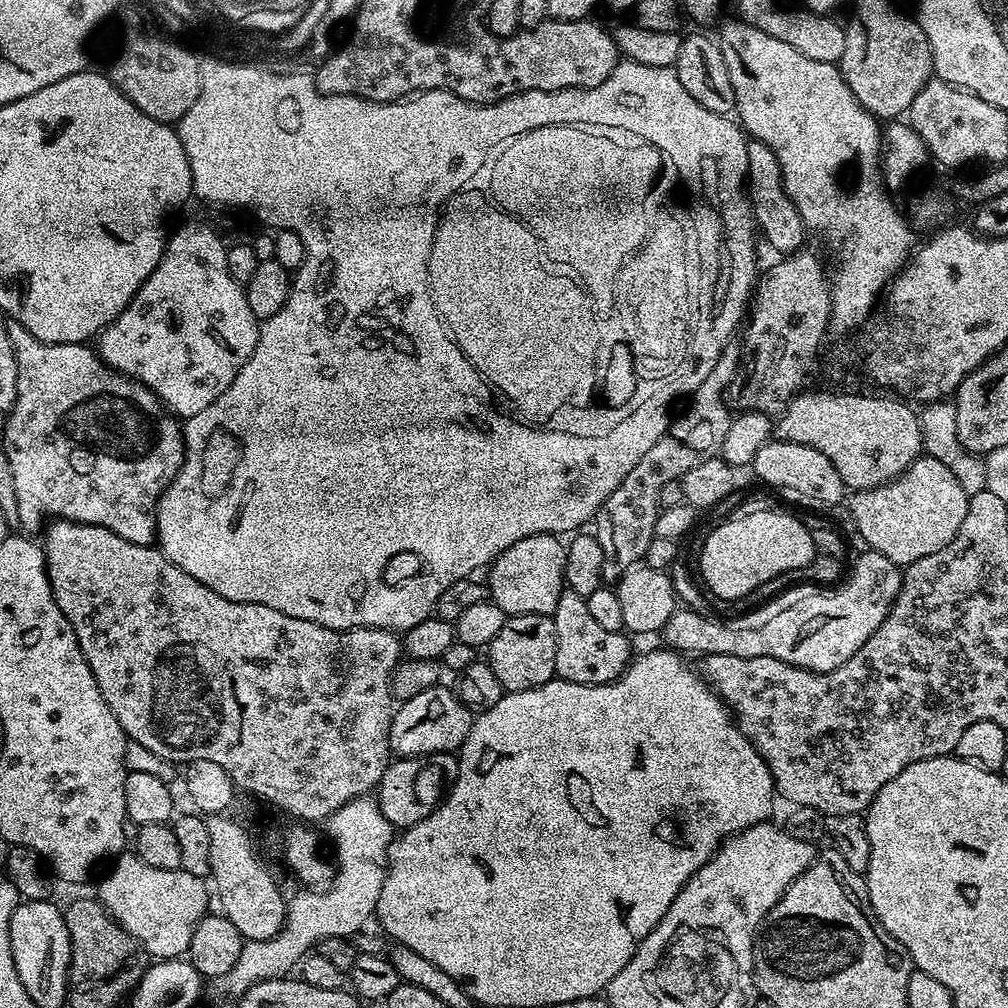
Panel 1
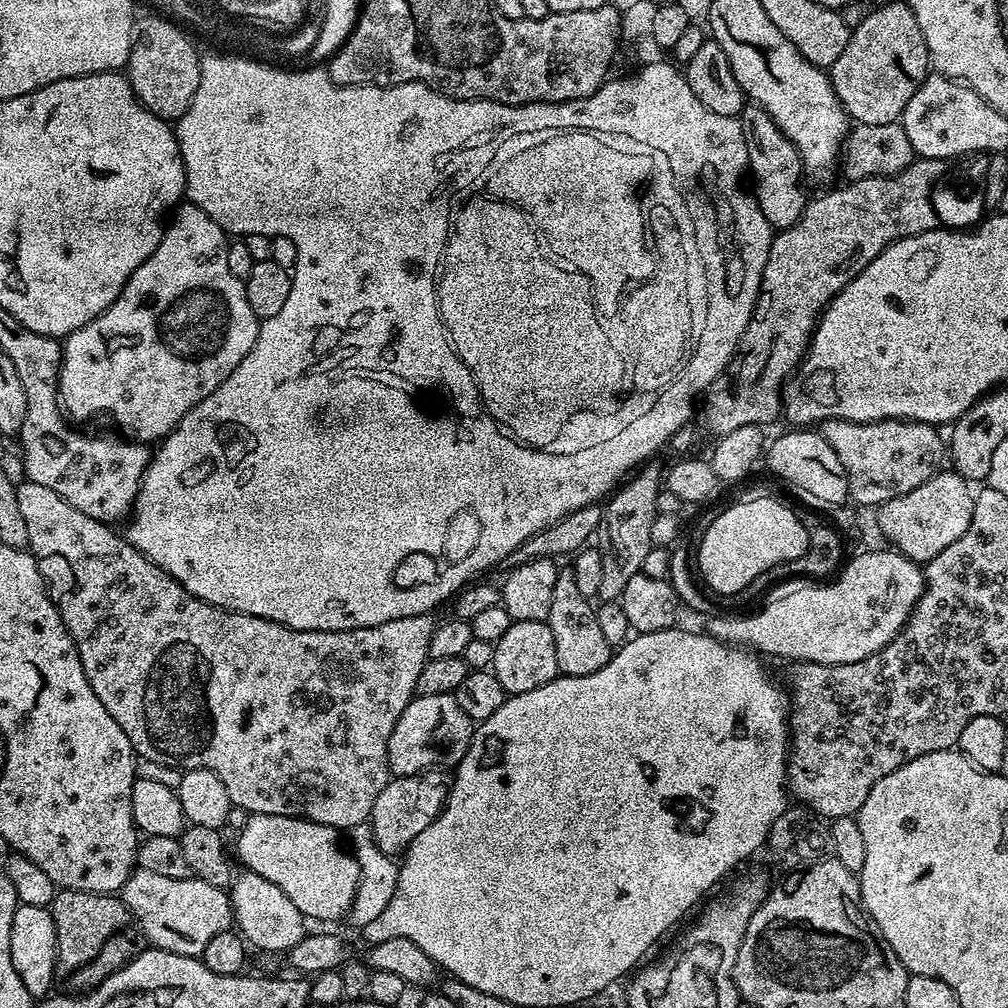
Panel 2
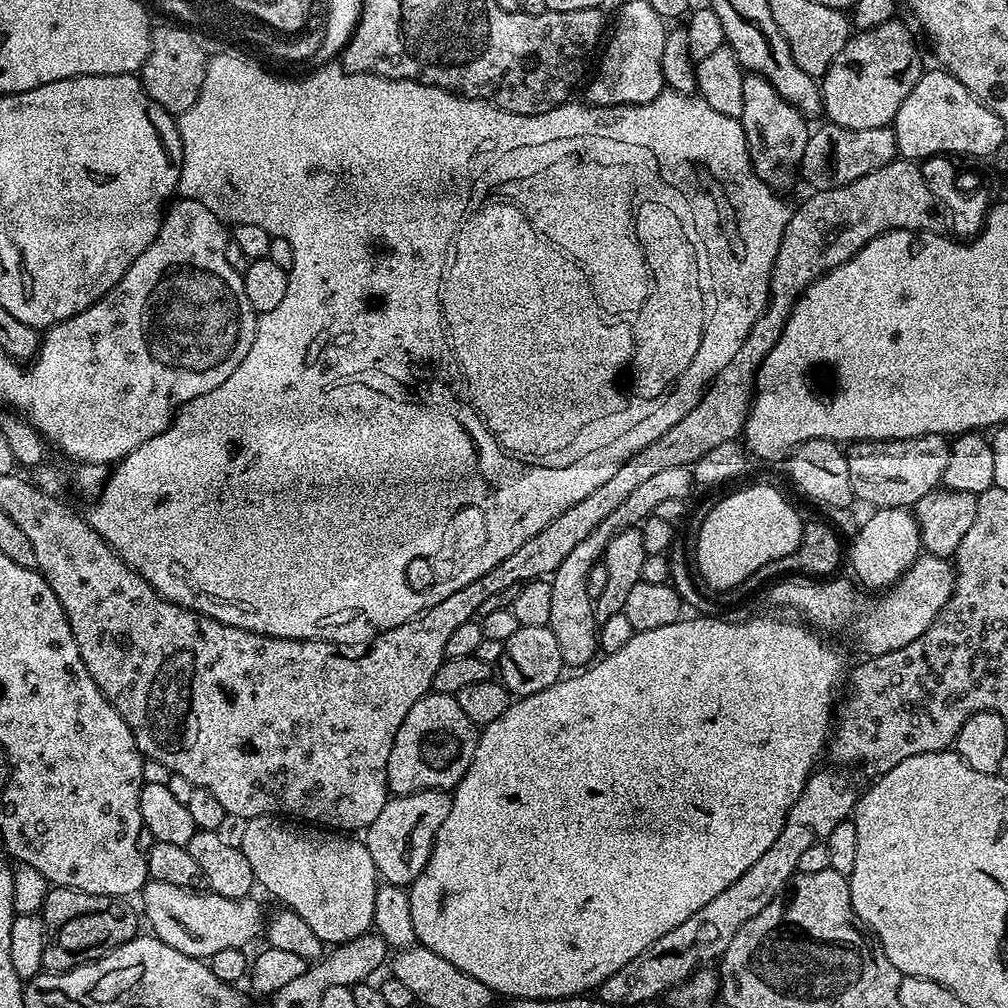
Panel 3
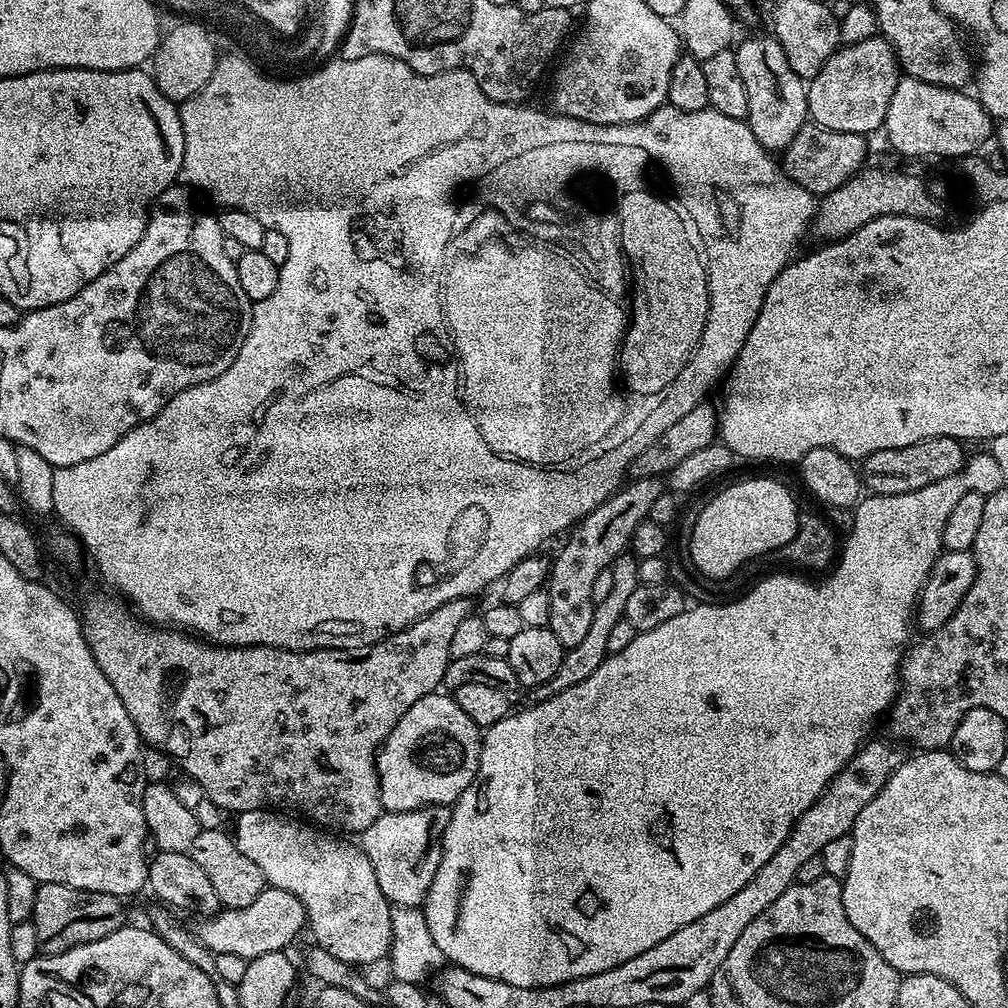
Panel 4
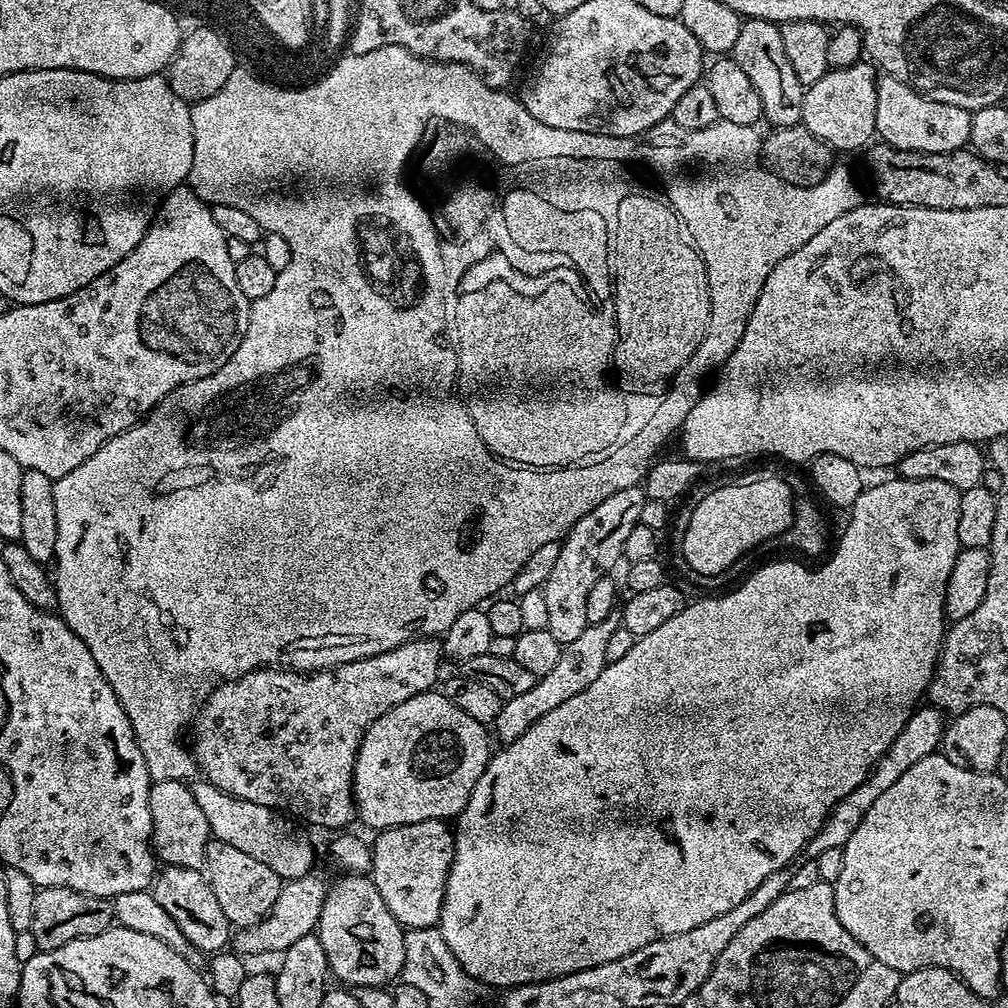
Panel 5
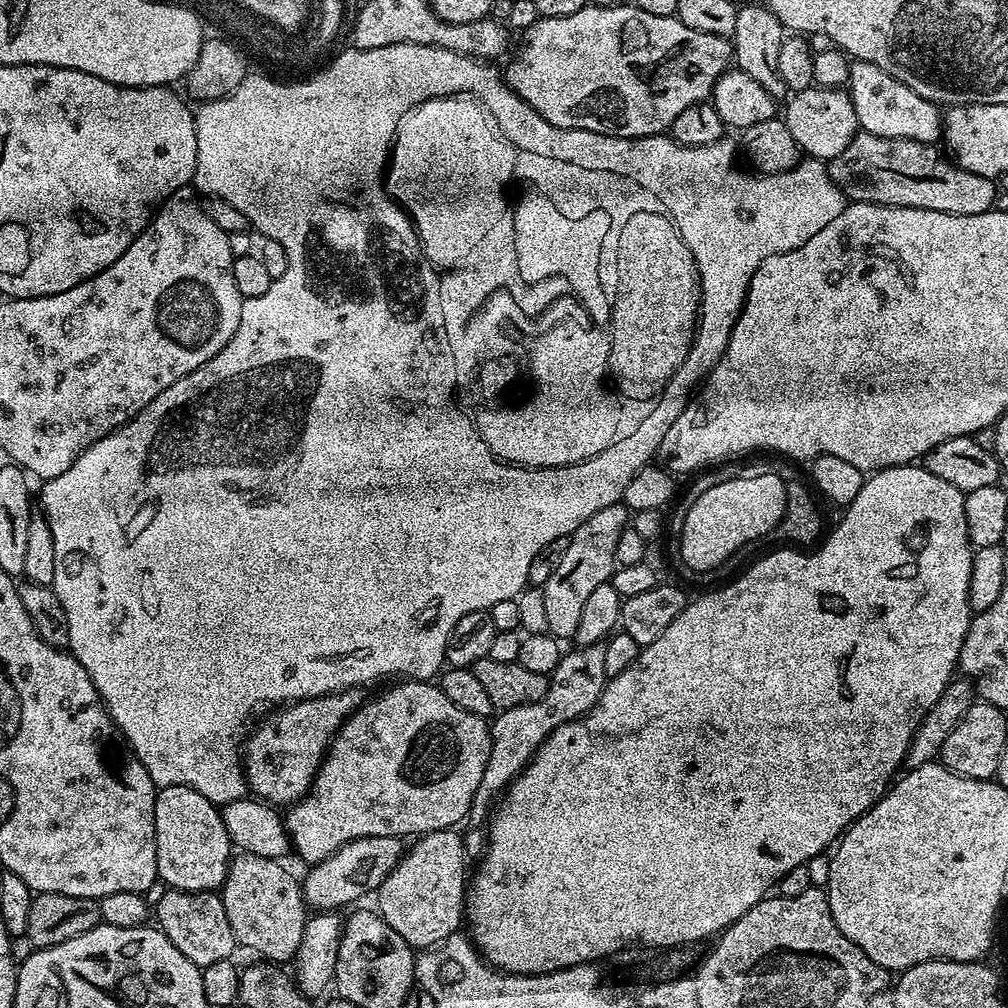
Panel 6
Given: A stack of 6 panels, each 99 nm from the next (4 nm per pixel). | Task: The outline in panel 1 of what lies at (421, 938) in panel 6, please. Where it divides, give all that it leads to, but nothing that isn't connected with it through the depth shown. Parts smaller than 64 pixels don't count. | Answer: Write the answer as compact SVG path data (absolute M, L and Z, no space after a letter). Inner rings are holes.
M441 754L439 756L406 756L396 758L388 765L382 774L380 783L374 789L374 799L379 804L386 822L392 824L393 829L403 830L422 822L436 808L439 808L446 796L446 789L458 771L458 760L455 755Z

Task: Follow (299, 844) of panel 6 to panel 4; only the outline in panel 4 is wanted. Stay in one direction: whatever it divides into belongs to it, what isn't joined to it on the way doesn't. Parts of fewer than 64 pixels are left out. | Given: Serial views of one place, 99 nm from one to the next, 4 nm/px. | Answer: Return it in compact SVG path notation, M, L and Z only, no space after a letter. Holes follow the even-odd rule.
M433 694L418 698L398 726L390 730L376 756L380 779L380 807L385 812L428 808L431 804L451 806L474 782L480 761L482 730L458 706L451 695Z

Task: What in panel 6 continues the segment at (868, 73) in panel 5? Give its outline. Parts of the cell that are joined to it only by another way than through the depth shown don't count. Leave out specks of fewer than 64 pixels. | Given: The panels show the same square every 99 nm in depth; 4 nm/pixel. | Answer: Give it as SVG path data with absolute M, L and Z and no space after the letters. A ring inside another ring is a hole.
M813 86L795 93L788 102L782 108L784 124L794 137L794 142L798 142L801 153L813 160L832 161L835 156L842 154L842 150L846 150L846 146L850 146L860 128L854 102L844 88Z

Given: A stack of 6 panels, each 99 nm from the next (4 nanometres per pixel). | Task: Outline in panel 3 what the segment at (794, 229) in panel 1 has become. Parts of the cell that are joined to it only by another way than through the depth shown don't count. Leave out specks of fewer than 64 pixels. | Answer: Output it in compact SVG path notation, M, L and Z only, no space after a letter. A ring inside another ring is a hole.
M748 74L742 82L742 114L738 119L746 134L746 146L758 178L773 190L784 190L780 188L797 183L802 150L806 150L810 135L809 121L804 113L786 102L766 78Z

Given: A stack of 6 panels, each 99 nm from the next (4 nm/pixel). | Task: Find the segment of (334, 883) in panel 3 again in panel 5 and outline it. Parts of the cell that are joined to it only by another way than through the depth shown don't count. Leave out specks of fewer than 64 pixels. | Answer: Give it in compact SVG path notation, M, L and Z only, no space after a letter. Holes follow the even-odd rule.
M203 778L193 779L190 787L194 802L202 806L202 814L206 814L206 822L210 822L210 830L215 839L230 842L230 846L250 854L250 858L266 862L266 866L270 866L270 870L274 870L274 874L278 874L284 882L299 880L301 876L313 871L312 863L316 860L316 852L295 819L274 808L258 806L258 802L246 802L242 798L226 794ZM344 874L328 889L315 935L326 950L333 977L343 985L358 988L383 988L391 985L404 971L405 929L382 902L371 875Z

